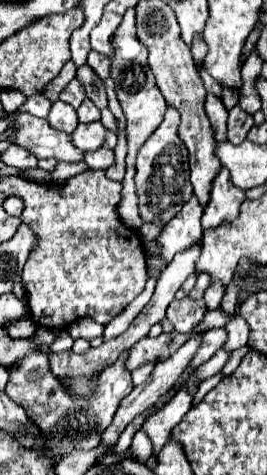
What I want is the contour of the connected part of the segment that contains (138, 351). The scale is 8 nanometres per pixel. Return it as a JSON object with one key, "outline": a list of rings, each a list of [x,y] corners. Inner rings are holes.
{"outline":[[[177,331],[173,333],[163,333],[159,337],[145,337],[137,345],[133,345],[129,359],[127,359],[127,369],[133,371],[137,367],[143,367],[147,363],[159,363],[165,361],[171,353],[175,353],[191,335],[181,335]]]}

